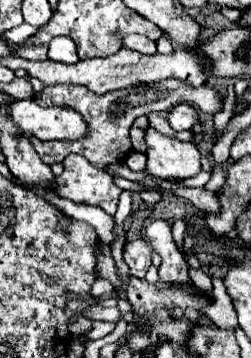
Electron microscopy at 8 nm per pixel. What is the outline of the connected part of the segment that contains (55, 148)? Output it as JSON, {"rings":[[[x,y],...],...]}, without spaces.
{"rings":[[[162,80],[162,82],[154,82],[154,84],[142,84],[142,86],[134,86],[134,88],[124,88],[118,92],[108,92],[104,96],[96,96],[92,94],[86,86],[74,86],[74,84],[58,84],[58,86],[46,86],[44,92],[40,94],[40,98],[36,96],[38,104],[44,106],[66,106],[76,110],[78,114],[82,114],[88,130],[86,136],[82,136],[80,140],[55,140],[55,141],[42,141],[36,137],[31,137],[30,142],[34,146],[34,150],[38,152],[38,156],[42,158],[42,162],[46,164],[56,164],[62,162],[68,154],[80,154],[84,156],[94,168],[108,168],[110,164],[116,162],[124,162],[128,152],[130,152],[130,138],[128,138],[128,130],[132,126],[132,122],[142,116],[142,114],[162,114],[168,112],[172,106],[188,102],[194,106],[200,106],[200,110],[208,112],[208,114],[216,114],[222,108],[220,102],[220,94],[214,92],[208,86],[200,86],[200,88],[192,88],[186,86],[178,80]]]}

